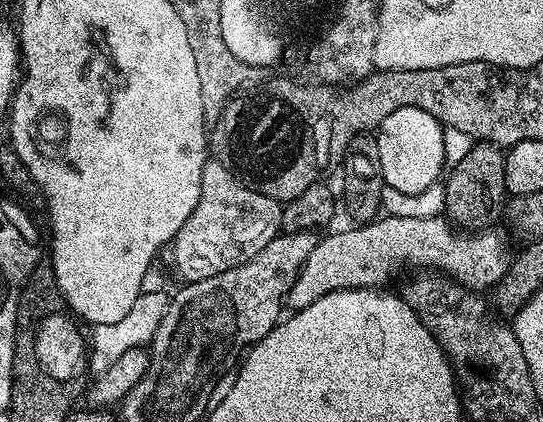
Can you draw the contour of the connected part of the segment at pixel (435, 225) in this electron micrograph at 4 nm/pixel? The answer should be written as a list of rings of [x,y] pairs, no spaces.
[[[383,214],[373,221],[354,225],[351,231],[334,231],[326,236],[323,234],[312,249],[312,253],[308,253],[308,261],[304,261],[292,289],[286,294],[285,306],[291,312],[296,312],[312,305],[312,301],[328,293],[355,291],[361,287],[382,289],[387,286],[386,282],[393,275],[400,274],[405,267],[429,269],[431,272],[455,279],[461,287],[467,287],[469,291],[486,293],[504,277],[511,260],[512,252],[510,253],[505,237],[497,235],[494,229],[474,229],[467,233],[445,217],[396,217]]]

